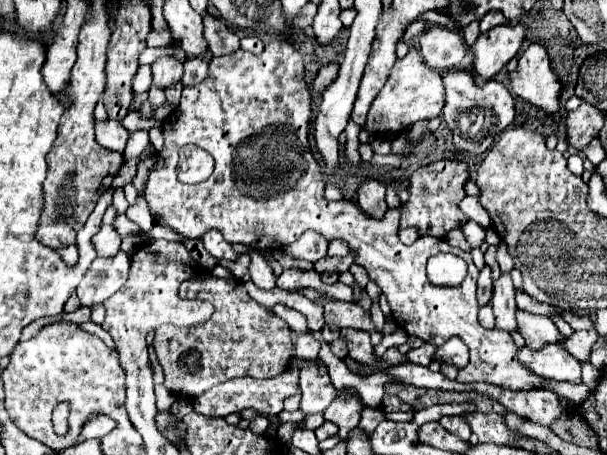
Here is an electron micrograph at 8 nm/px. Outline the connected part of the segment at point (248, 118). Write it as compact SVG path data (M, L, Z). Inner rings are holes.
M288 34L282 40L274 40L264 44L262 54L252 54L246 50L236 50L228 56L210 60L210 76L196 84L186 86L182 90L180 106L162 122L164 150L158 154L158 162L154 172L146 182L144 198L150 206L152 214L160 214L164 224L174 228L186 238L200 238L206 230L220 230L230 244L244 244L248 248L258 248L260 252L268 250L284 250L292 242L296 242L306 230L316 230L318 234L332 238L342 238L350 244L350 250L356 250L356 264L364 266L370 280L374 280L382 294L388 298L392 308L392 316L396 324L410 336L416 336L428 344L442 346L450 336L458 334L470 348L468 366L459 370L458 382L488 382L506 390L532 390L542 388L544 380L536 374L530 374L524 366L520 366L516 356L516 344L512 336L498 328L484 328L478 318L478 302L476 302L476 280L478 268L472 262L472 256L460 248L450 246L444 238L422 236L414 244L404 246L398 240L398 218L400 208L388 208L380 218L372 218L360 210L360 206L352 200L332 202L324 198L326 176L322 164L316 160L310 148L310 126L312 126L312 110L310 110L310 94L304 80L304 62L298 50L298 38ZM186 144L196 144L210 152L216 160L216 168L212 176L200 184L188 186L176 178L178 152ZM438 252L452 252L466 260L468 276L456 288L438 288L426 278L426 260L424 256L434 256Z

